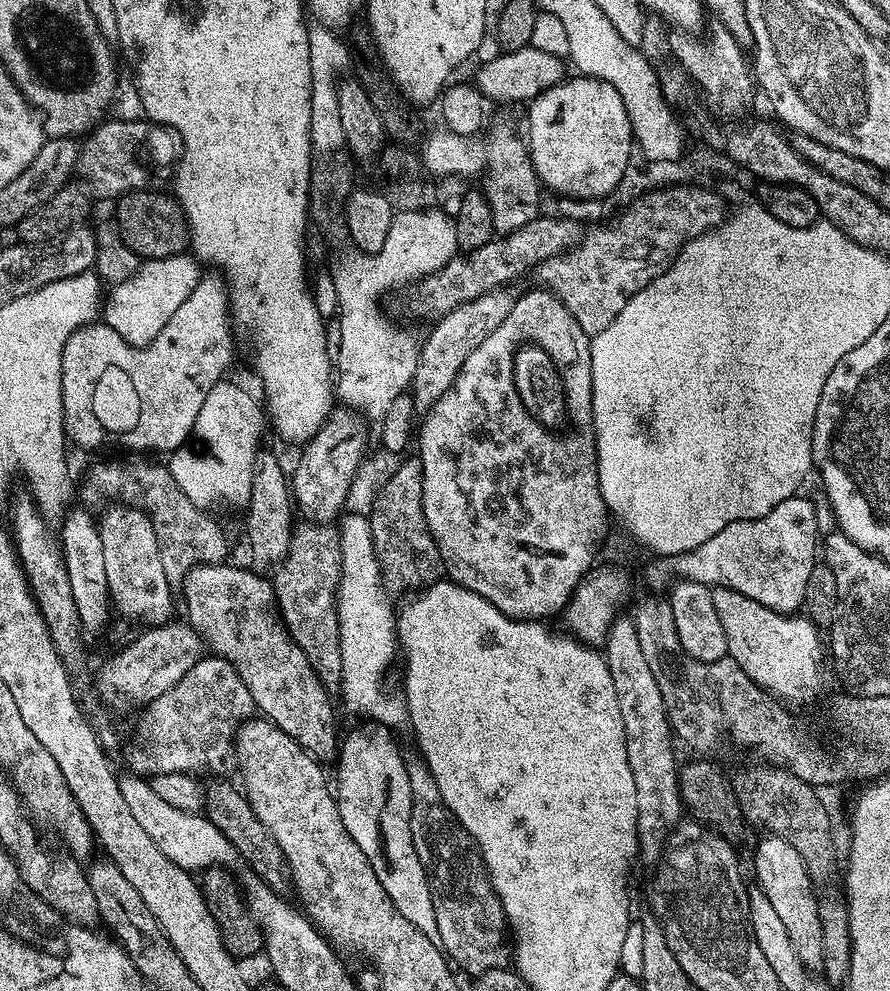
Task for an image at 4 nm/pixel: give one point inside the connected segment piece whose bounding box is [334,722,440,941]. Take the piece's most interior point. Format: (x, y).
(373, 791)

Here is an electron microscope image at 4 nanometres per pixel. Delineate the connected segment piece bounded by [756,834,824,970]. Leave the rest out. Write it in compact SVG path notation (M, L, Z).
M768 834L756 848L756 878L760 882L763 896L770 898L770 904L778 913L790 942L794 945L794 954L798 954L805 969L819 969L824 962L824 934L820 921L821 901L812 893L814 881L802 862L802 854L782 838Z

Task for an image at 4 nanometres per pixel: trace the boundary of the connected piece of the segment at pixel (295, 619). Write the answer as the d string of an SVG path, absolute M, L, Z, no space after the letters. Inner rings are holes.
M303 523L295 527L288 553L272 578L273 592L285 628L306 654L325 690L334 696L341 688L340 623L335 604L341 576L340 536L331 525Z

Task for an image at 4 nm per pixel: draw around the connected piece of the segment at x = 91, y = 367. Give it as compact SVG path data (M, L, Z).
M201 275L198 286L192 291L190 298L186 298L186 302L182 302L182 306L178 306L178 314L174 314L174 318L170 318L170 322L166 322L166 326L162 326L160 333L144 348L130 346L124 341L122 334L118 334L118 330L114 330L103 322L84 325L66 342L66 346L62 350L62 400L64 402L64 431L71 443L73 440L80 448L100 448L103 444L117 444L120 448L133 448L132 452L136 454L150 454L146 452L171 454L188 443L194 422L202 410L202 402L206 402L213 386L225 379L224 371L227 370L228 363L232 360L233 329L230 327L230 301L226 284L219 275L211 275Z

